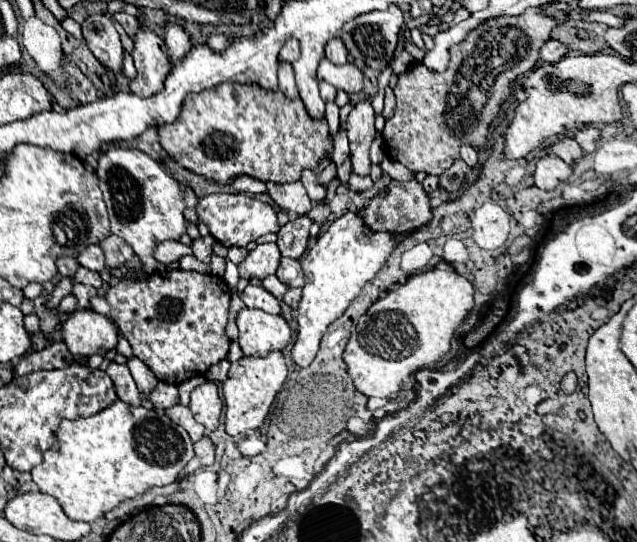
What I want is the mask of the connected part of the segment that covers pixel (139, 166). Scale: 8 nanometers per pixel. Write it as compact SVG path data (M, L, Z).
M112 146L100 154L96 174L108 206L112 234L124 238L132 246L134 254L144 262L144 272L164 272L166 266L154 260L154 248L164 240L180 240L188 226L182 214L186 202L180 184L148 154L124 146Z

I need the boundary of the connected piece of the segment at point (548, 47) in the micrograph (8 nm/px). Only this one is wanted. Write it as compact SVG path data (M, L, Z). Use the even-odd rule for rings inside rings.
M548 40L542 48L540 48L540 60L542 62L548 62L548 64L552 64L552 62L558 62L562 56L566 56L568 54L568 48L562 44L562 42L558 42L558 40Z

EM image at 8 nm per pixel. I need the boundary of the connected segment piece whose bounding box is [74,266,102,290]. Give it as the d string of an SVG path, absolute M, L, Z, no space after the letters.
M80 266L80 270L76 272L74 280L80 282L80 284L86 284L86 286L92 286L92 288L96 288L96 290L102 286L100 274L98 274L98 272L92 272L92 270L86 270L86 268L82 268L82 266Z

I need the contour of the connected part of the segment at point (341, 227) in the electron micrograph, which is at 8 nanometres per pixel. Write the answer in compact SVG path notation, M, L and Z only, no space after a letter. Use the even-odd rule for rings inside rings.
M358 212L340 216L330 224L326 234L320 234L316 244L302 260L306 284L302 288L302 300L298 306L298 338L292 348L292 364L298 368L310 366L318 354L318 346L326 328L346 312L350 302L362 292L366 282L376 276L400 240L402 236L368 230Z

